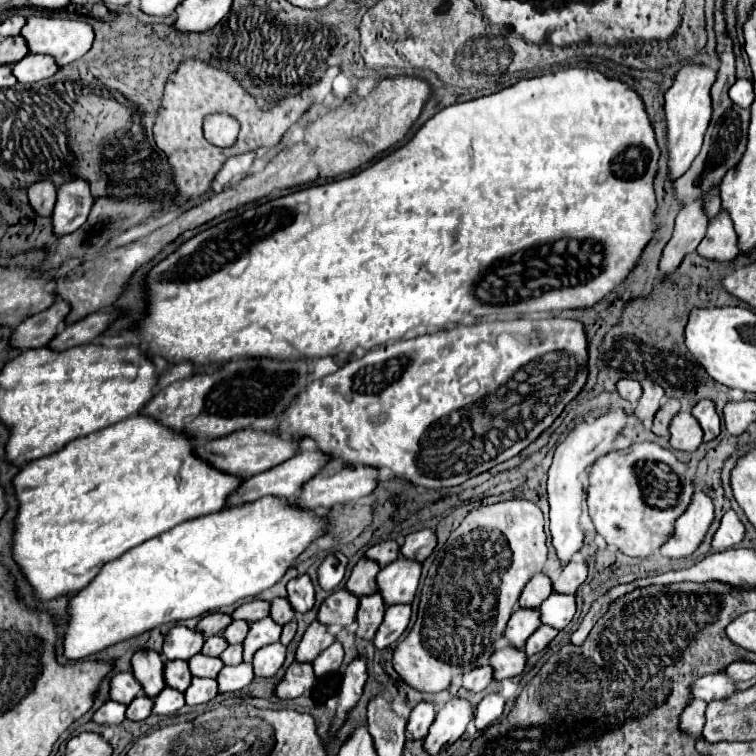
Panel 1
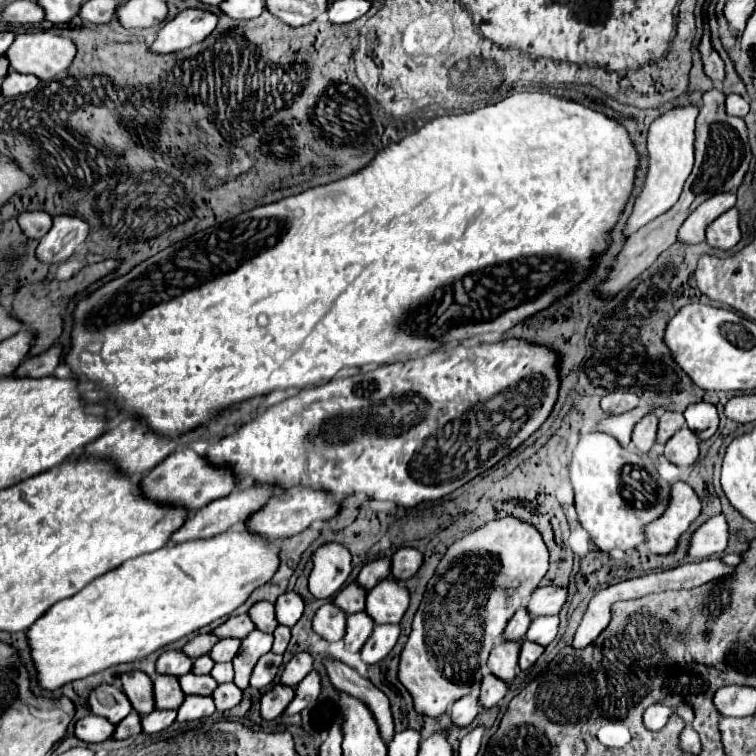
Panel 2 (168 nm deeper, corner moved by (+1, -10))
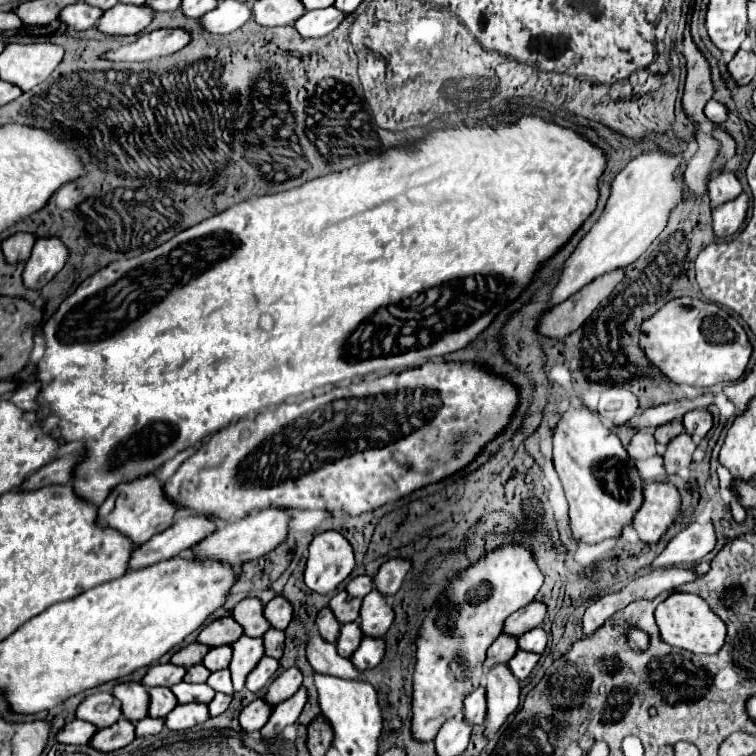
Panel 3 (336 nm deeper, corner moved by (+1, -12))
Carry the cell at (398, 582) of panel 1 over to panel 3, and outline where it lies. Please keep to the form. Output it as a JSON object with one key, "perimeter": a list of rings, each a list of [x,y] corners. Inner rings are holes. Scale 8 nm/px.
{"perimeter":[[[375,588],[363,598],[359,624],[363,634],[367,636],[385,636],[389,626],[393,624],[395,612],[385,596],[375,592]]]}

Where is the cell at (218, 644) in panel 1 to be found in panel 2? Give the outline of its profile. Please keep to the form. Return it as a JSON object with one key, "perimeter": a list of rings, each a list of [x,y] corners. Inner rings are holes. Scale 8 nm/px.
{"perimeter":[[[201,656],[201,658],[197,658],[195,662],[193,662],[193,674],[209,674],[211,672],[211,668],[213,668],[213,660],[209,658],[209,656]]]}

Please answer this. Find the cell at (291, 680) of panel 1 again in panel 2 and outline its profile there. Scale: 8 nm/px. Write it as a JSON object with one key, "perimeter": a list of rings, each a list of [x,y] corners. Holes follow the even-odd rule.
{"perimeter":[[[275,684],[271,690],[267,690],[261,696],[261,718],[263,720],[277,718],[285,710],[285,706],[293,700],[293,694],[295,694],[293,688]]]}

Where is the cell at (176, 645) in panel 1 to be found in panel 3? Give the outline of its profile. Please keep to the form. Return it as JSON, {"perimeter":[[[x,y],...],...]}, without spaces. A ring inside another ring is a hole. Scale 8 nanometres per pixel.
{"perimeter":[[[171,662],[169,664],[153,664],[149,668],[149,672],[145,674],[145,678],[141,680],[141,684],[145,684],[147,688],[153,688],[153,686],[171,688],[171,686],[175,686],[175,684],[179,684],[183,680],[185,672],[187,672],[185,668],[175,666]]]}

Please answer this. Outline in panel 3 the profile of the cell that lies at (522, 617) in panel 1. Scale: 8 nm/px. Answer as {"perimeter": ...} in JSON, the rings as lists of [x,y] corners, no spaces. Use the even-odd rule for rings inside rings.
{"perimeter":[[[497,664],[485,674],[487,688],[487,724],[485,736],[495,734],[501,724],[519,706],[519,680],[509,672],[507,664]]]}

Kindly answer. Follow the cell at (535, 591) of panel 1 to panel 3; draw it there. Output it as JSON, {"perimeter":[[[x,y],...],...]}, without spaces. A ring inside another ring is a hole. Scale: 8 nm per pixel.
{"perimeter":[[[501,632],[501,636],[489,646],[487,650],[487,666],[495,666],[495,664],[505,664],[513,658],[513,654],[517,652],[517,640],[515,636],[505,636],[505,632]]]}

